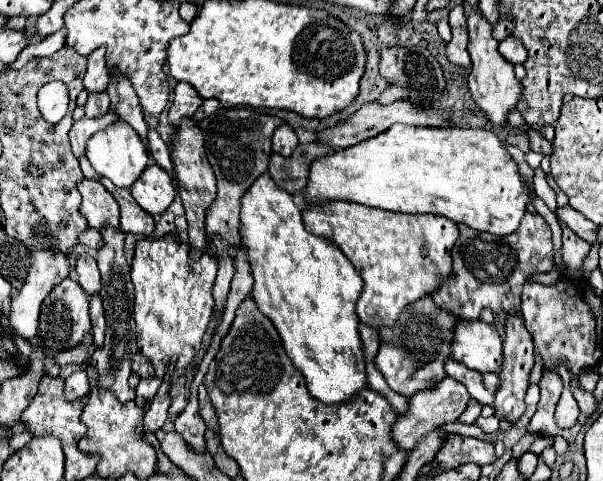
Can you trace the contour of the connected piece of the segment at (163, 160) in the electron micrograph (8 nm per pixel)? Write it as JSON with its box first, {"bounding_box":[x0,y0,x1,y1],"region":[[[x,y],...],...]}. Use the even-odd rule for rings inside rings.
{"bounding_box":[148,129,172,173],"region":[[[148,129],[148,151],[150,151],[152,159],[156,161],[156,165],[160,165],[164,171],[170,171],[170,173],[172,173],[170,149],[168,149],[166,143],[160,139],[160,135],[156,133],[156,129]]]}

